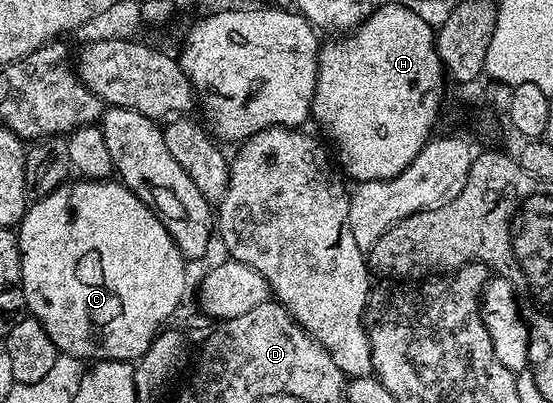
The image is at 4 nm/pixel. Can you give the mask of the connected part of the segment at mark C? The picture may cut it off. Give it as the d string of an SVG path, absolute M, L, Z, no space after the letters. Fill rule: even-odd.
M70 179L65 185L56 187L47 197L39 197L27 208L16 229L18 246L22 252L22 280L20 288L29 316L36 318L48 331L48 339L56 346L59 354L79 359L94 361L128 361L137 362L148 351L148 347L158 336L160 330L173 318L174 312L183 304L182 296L186 293L186 265L182 253L176 247L172 235L160 223L157 213L153 213L131 189L126 188L117 179Z

